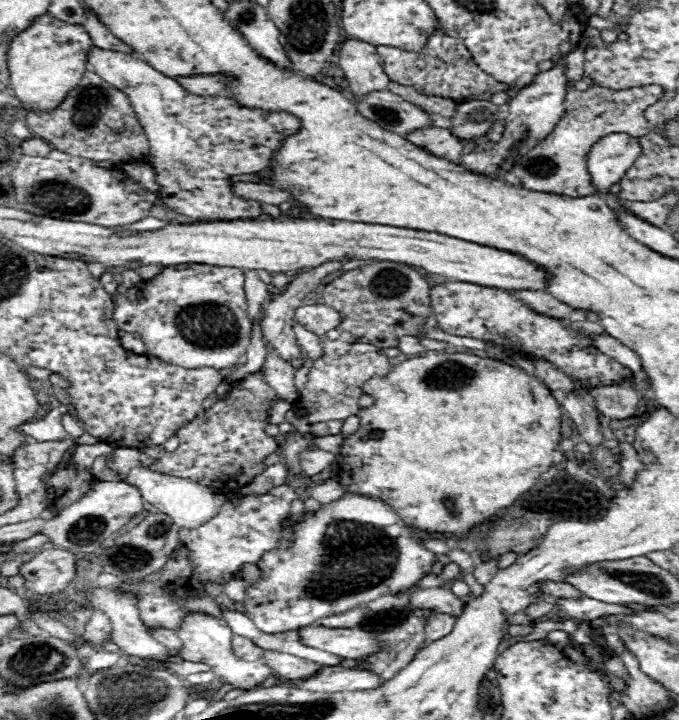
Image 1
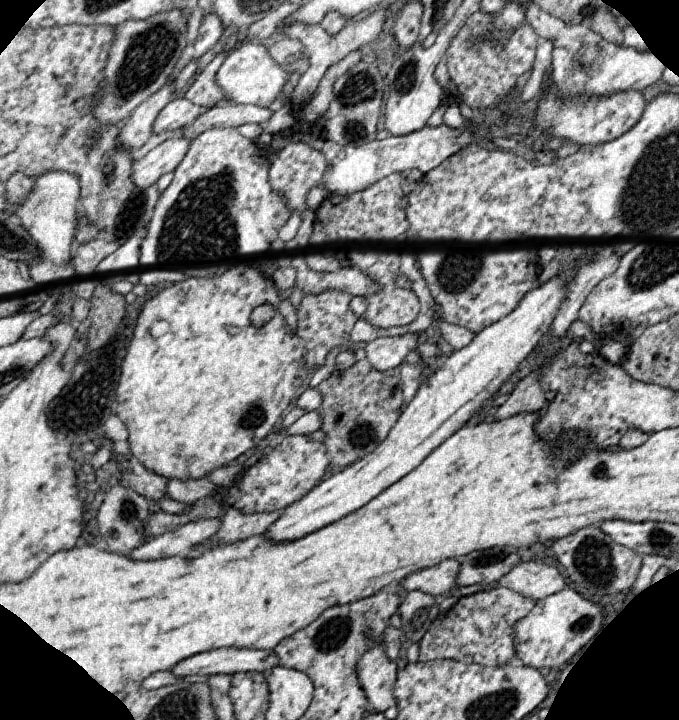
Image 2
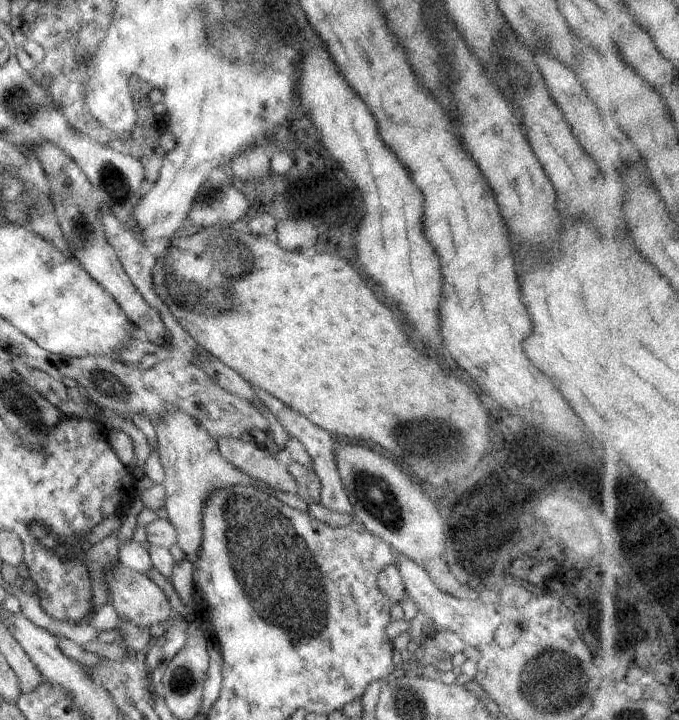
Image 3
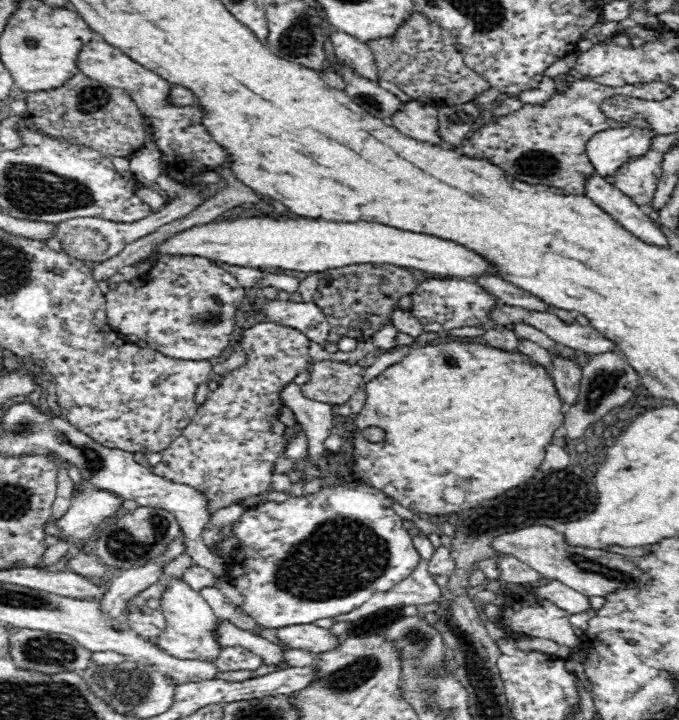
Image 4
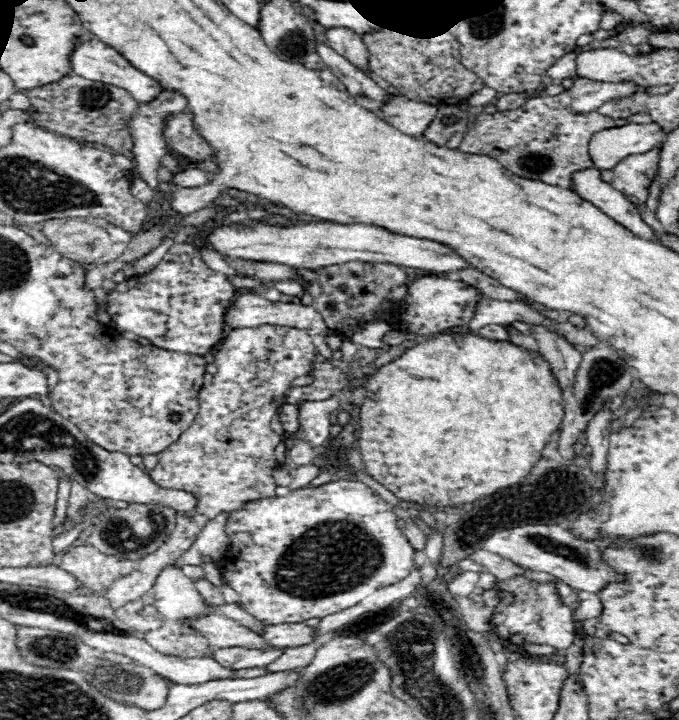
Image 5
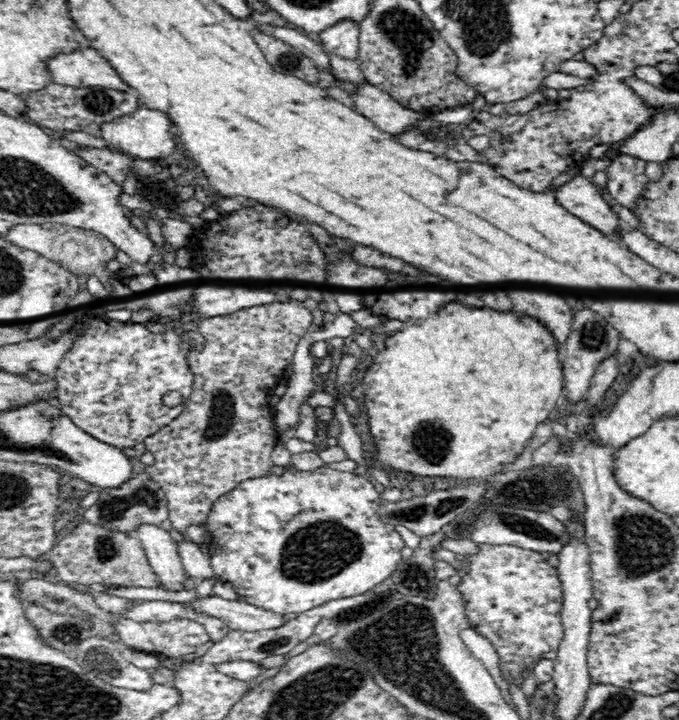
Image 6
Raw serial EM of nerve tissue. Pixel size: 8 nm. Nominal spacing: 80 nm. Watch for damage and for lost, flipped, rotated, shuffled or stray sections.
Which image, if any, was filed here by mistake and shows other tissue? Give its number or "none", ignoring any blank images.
3

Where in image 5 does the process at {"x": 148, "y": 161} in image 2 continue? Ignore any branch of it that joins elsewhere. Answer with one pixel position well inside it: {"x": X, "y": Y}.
{"x": 283, "y": 635}

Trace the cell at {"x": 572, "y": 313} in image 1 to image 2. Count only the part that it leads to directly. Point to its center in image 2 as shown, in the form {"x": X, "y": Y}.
{"x": 235, "y": 524}

